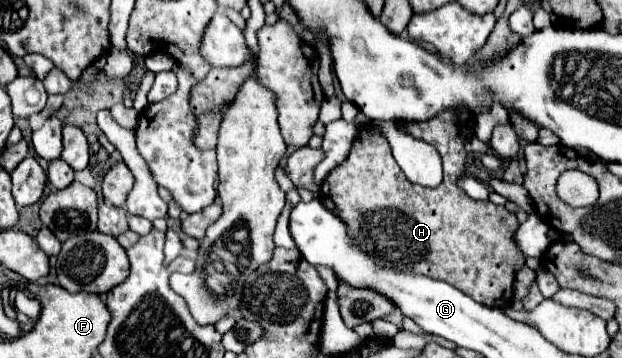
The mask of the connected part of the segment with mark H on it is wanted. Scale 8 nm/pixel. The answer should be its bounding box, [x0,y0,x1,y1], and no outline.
[319,110,525,308]

